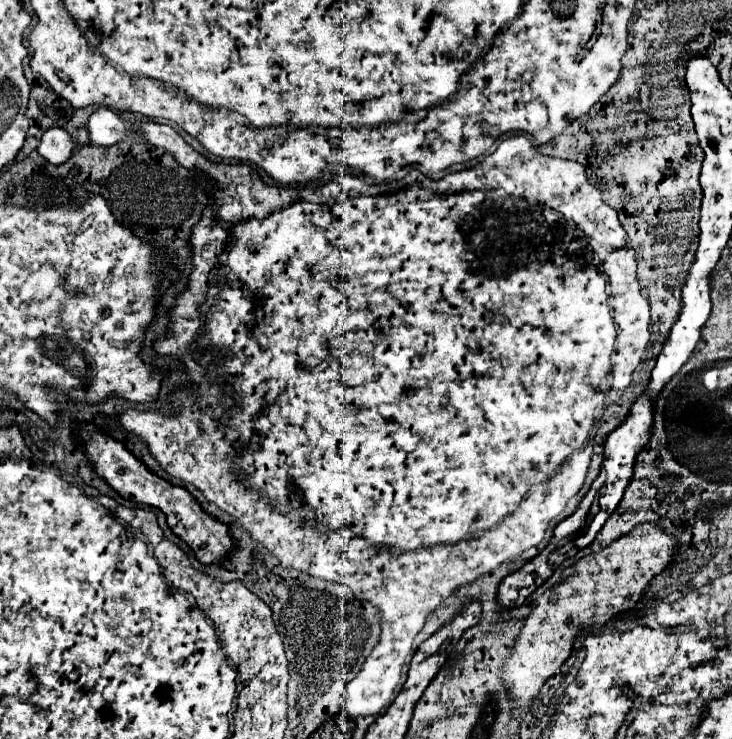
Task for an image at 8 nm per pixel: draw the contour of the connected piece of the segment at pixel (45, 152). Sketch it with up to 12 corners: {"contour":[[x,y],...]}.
{"contour":[[60,127],[48,129],[38,155],[52,165],[68,161],[76,145],[88,145],[86,127],[70,137]]}

